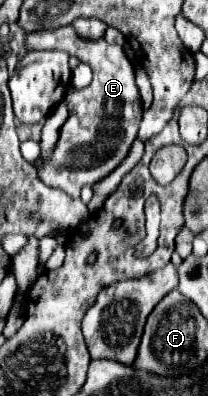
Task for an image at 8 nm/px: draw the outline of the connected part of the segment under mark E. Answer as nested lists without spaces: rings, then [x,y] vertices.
[[[63,26],[47,32],[25,34],[27,50],[67,50],[93,70],[93,82],[87,88],[69,92],[69,118],[59,132],[57,146],[47,164],[39,164],[39,178],[51,188],[65,190],[69,196],[79,196],[85,184],[95,184],[115,170],[129,154],[137,128],[143,118],[141,96],[135,84],[133,64],[117,44],[107,44],[103,38],[87,40],[75,34],[73,26]]]

